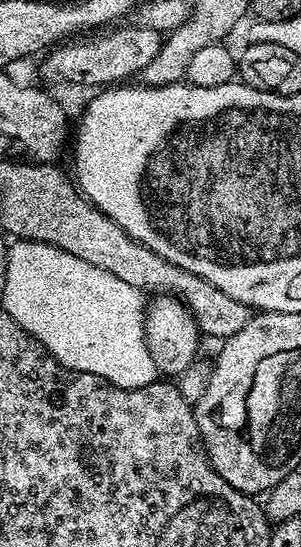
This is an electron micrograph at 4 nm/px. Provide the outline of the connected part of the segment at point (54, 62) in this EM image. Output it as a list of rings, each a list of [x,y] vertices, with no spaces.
[[[125,24],[121,30],[114,29],[118,28],[97,33],[100,34],[97,38],[84,36],[79,40],[68,40],[47,51],[42,58],[44,63],[40,66],[41,76],[52,82],[73,82],[76,86],[96,86],[95,88],[107,88],[135,79],[142,68],[146,68],[146,64],[158,56],[162,36],[157,30],[131,24]]]

